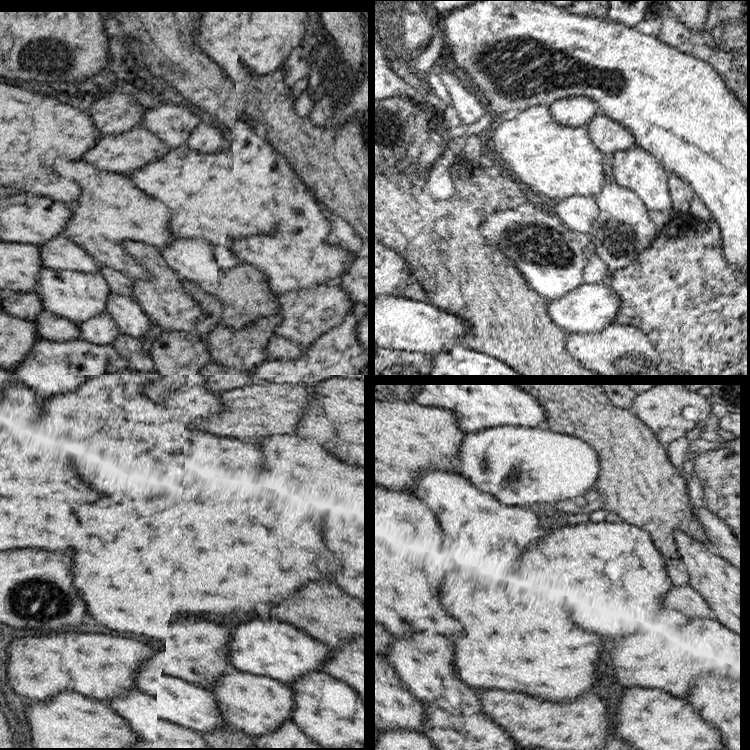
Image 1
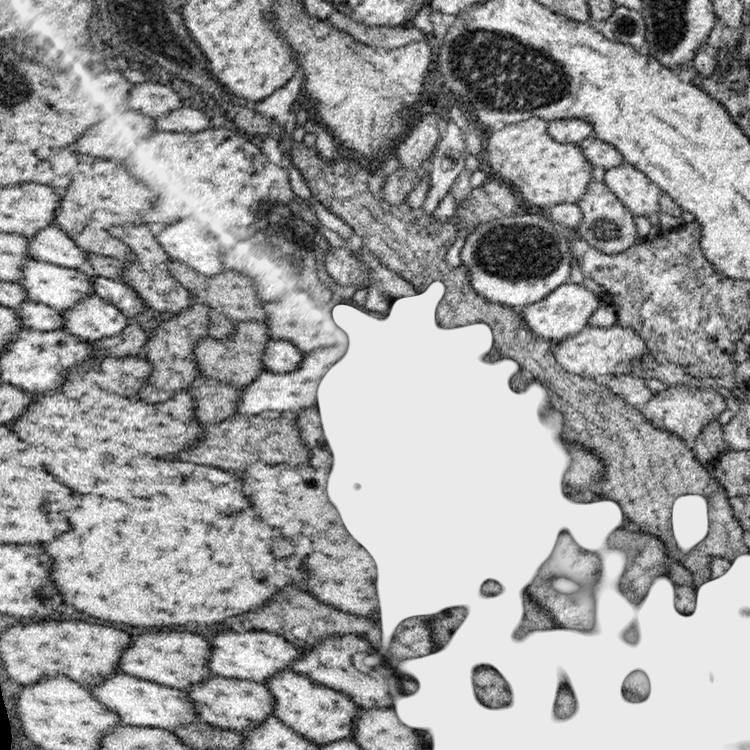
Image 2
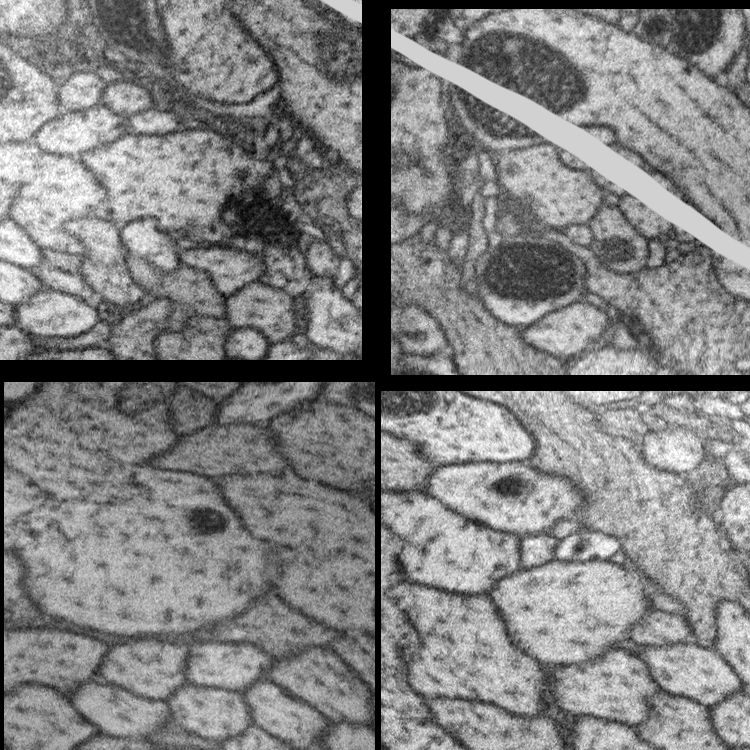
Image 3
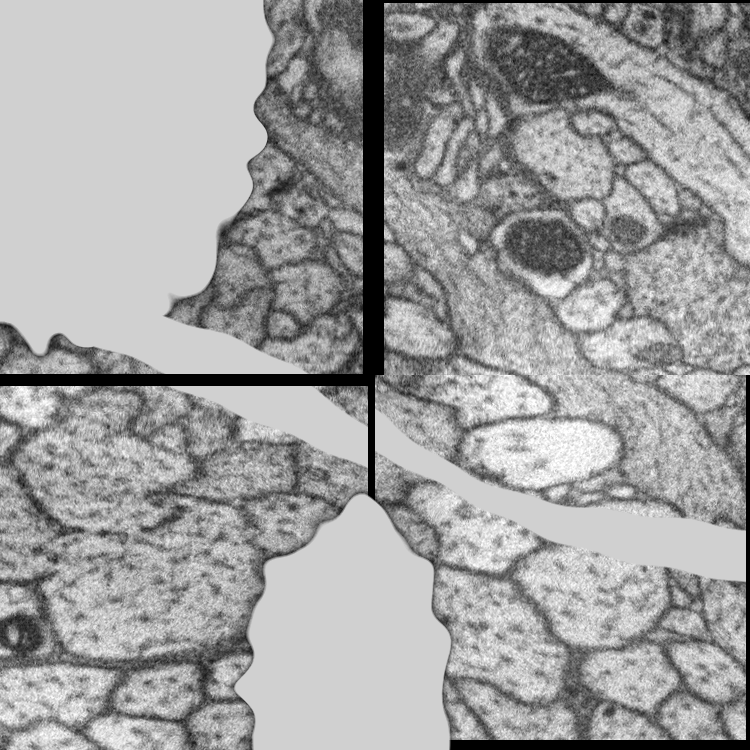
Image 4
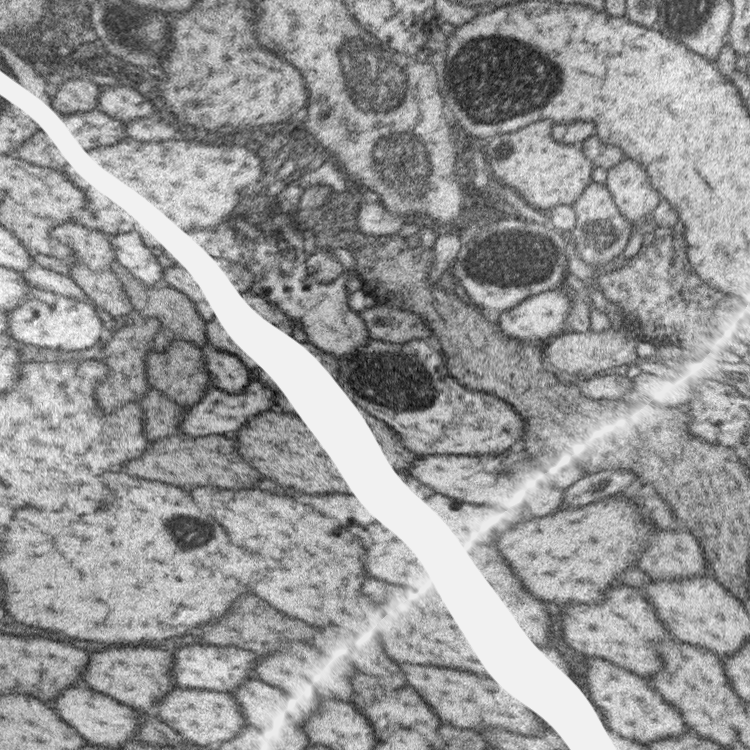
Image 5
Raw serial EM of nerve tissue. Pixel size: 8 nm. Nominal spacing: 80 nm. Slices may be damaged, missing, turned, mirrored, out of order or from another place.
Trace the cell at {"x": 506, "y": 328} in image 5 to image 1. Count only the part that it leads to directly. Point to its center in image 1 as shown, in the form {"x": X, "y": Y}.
{"x": 594, "y": 308}

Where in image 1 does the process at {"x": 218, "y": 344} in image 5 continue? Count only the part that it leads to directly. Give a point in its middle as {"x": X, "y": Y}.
{"x": 309, "y": 314}

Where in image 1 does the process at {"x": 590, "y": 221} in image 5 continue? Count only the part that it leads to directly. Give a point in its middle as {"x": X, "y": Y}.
{"x": 625, "y": 226}

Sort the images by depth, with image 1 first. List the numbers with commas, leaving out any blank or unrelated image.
1, 4, 2, 3, 5

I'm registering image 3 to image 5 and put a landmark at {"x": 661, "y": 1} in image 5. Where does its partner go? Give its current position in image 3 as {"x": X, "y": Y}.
{"x": 672, "y": 24}

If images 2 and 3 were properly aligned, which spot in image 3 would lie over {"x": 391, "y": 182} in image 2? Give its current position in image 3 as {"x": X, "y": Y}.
{"x": 408, "y": 204}

